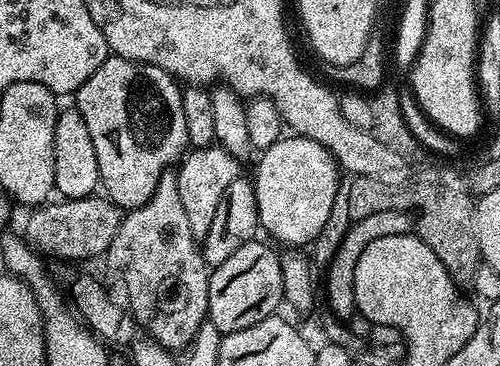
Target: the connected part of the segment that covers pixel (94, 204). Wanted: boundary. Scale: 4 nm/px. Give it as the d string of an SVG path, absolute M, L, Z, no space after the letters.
M104 196L53 200L48 204L42 204L36 207L30 214L33 215L26 220L25 230L23 229L25 241L46 259L67 258L71 262L81 262L84 258L100 259L105 251L108 250L111 240L115 240L115 232L119 228L123 217L122 211L118 206Z

